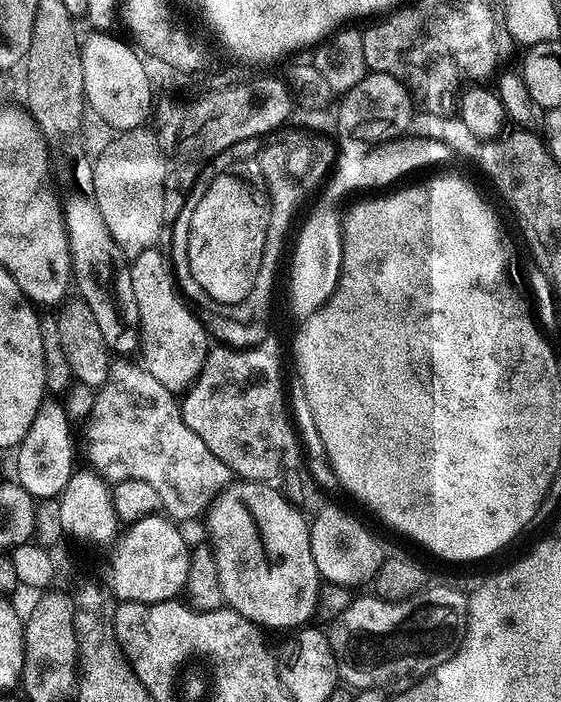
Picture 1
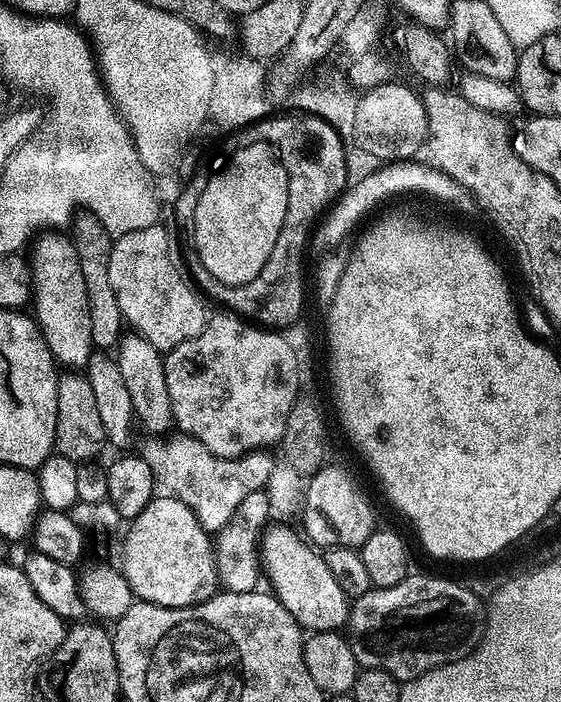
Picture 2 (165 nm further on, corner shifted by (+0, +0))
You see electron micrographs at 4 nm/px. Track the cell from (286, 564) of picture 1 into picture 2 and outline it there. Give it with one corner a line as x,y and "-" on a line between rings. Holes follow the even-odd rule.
273,523
266,527
261,535
259,560
263,575
272,583
270,591
272,595
280,599
282,606
286,606
286,610
290,610
290,614
294,614
301,629
309,633
335,632
343,629
348,623
349,598
346,594
342,594
342,589
339,588
338,581
330,574
323,555
297,529
296,532
284,524

